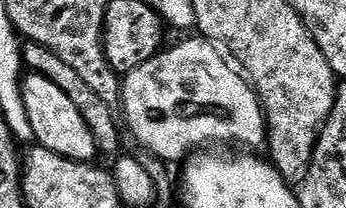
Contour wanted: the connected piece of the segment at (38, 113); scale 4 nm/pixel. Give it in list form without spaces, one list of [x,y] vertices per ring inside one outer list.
[[[30,72],[24,78],[25,106],[31,119],[33,141],[47,147],[47,151],[55,151],[55,155],[63,155],[67,159],[76,161],[96,162],[99,150],[95,139],[91,135],[91,127],[87,127],[87,119],[79,115],[79,107],[71,103],[67,91],[63,91],[51,79],[43,75]]]

